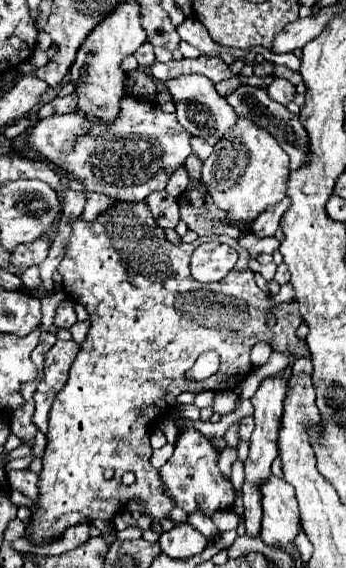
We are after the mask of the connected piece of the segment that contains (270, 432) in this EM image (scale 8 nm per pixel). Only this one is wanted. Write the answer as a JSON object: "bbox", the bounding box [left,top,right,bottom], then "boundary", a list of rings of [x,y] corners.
{"bbox":[242,375,286,535],"boundary":[[[270,375],[262,381],[256,395],[250,399],[252,405],[254,405],[256,429],[250,437],[250,455],[244,461],[246,481],[244,481],[244,489],[242,489],[244,491],[244,519],[246,519],[248,535],[258,535],[260,533],[260,491],[258,491],[258,485],[268,477],[270,465],[278,457],[276,439],[278,439],[278,425],[280,425],[280,417],[282,417],[284,395],[286,395],[286,381],[280,379],[278,375]]]}

